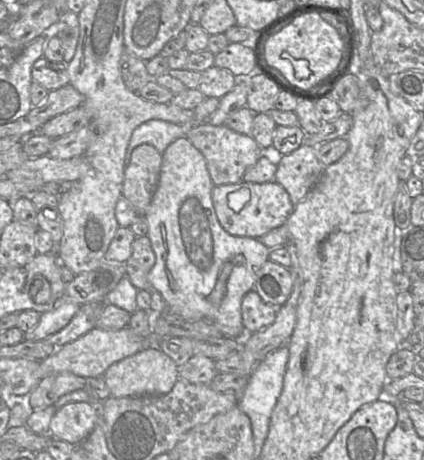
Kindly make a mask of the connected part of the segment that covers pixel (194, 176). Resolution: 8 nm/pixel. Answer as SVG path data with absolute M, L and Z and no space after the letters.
M183 136L181 138L178 138L177 140L175 140L174 142L172 142L164 151L164 153L162 154L162 165L161 165L161 171L160 171L160 176L159 176L159 181L158 181L158 185L156 188L156 191L153 195L152 201L150 206L148 207L148 209L146 210L145 213L145 217L147 220L147 224L148 224L148 232L147 232L147 237L149 238L150 242L151 242L151 246L152 249L155 253L155 264L153 265L153 267L151 268L151 270L148 273L148 281L150 283L150 287L151 287L151 291L158 291L162 297L164 298L166 305L167 305L167 309L169 310L170 313L172 313L175 316L178 316L186 321L199 321L199 320L207 320L210 321L212 323L214 323L218 329L220 330L222 336L224 338L233 338L233 339L238 339L238 338L243 338L246 334L252 334L252 333L247 333L243 323L242 323L242 311L241 311L241 304L242 304L242 299L245 296L246 293L248 293L251 290L254 290L254 284L256 281L256 276L257 276L257 272L259 271L259 269L263 266L263 264L269 260L269 252L271 249L269 249L267 246L265 246L258 238L252 238L252 237L247 237L247 236L236 236L236 235L231 235L228 232L226 232L223 227L221 226L217 215L216 215L216 211L213 205L213 201L212 201L212 191L214 188L214 184L211 180L208 168L207 168L207 163L205 160L205 157L203 156L203 154L190 142L190 140Z

